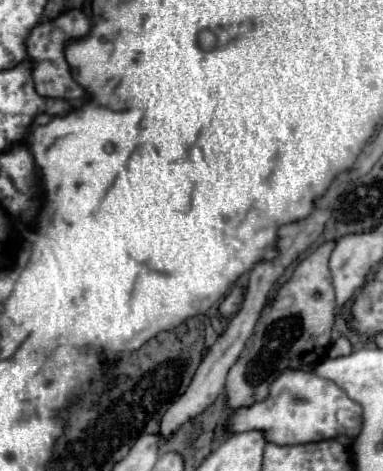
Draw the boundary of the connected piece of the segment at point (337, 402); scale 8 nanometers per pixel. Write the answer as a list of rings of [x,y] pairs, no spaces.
[[[285,369],[285,373],[281,373],[269,387],[269,397],[265,401],[235,409],[231,413],[227,421],[227,431],[245,433],[245,431],[257,429],[265,433],[267,443],[299,445],[299,443],[331,439],[335,435],[349,437],[349,431],[351,431],[349,417],[351,415],[361,417],[361,407],[355,401],[351,401],[339,385],[315,375],[313,371]]]

